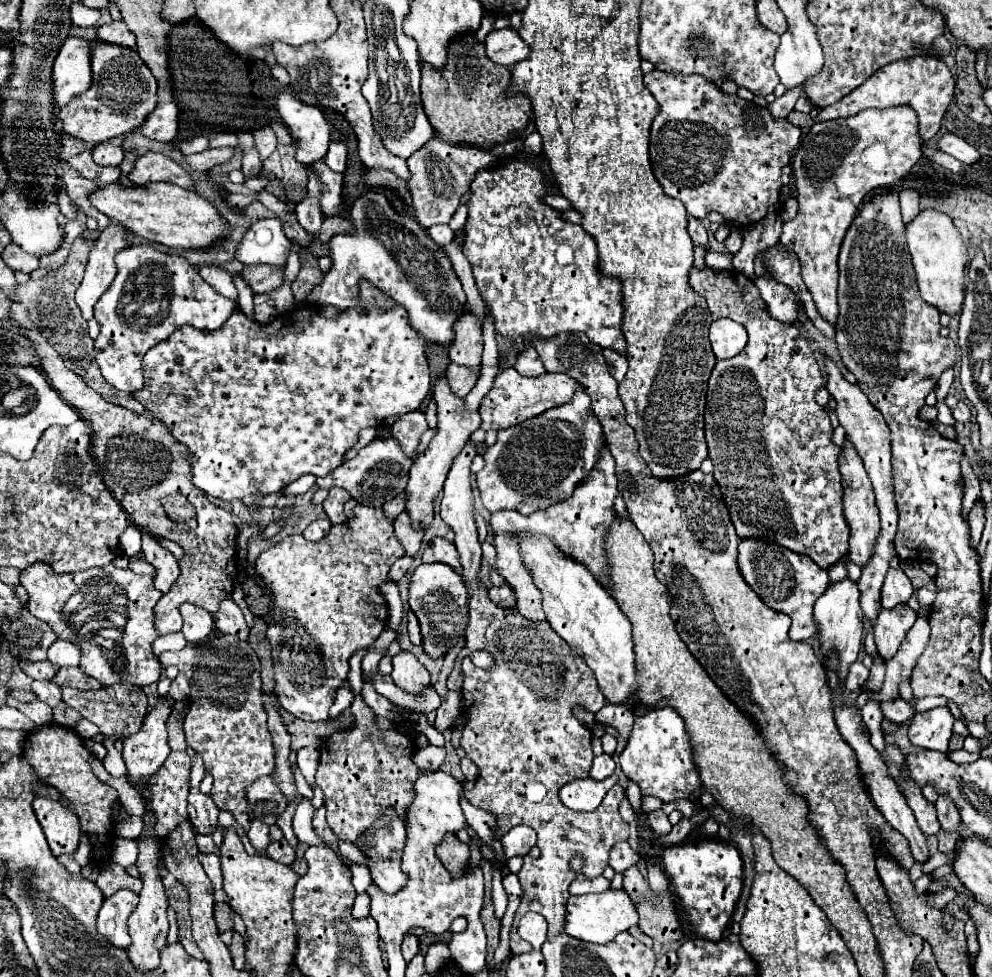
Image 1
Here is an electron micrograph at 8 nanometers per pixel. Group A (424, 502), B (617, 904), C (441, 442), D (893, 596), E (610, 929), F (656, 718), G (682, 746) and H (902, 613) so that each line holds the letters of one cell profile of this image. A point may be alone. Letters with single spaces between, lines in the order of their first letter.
A C
B E
D
F G
H

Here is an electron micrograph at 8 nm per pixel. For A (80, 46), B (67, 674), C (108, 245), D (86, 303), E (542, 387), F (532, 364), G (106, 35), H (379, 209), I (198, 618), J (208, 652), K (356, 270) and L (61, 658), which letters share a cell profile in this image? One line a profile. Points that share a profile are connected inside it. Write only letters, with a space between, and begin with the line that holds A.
A
B
C D
E
F
G
H K
I
J
L

